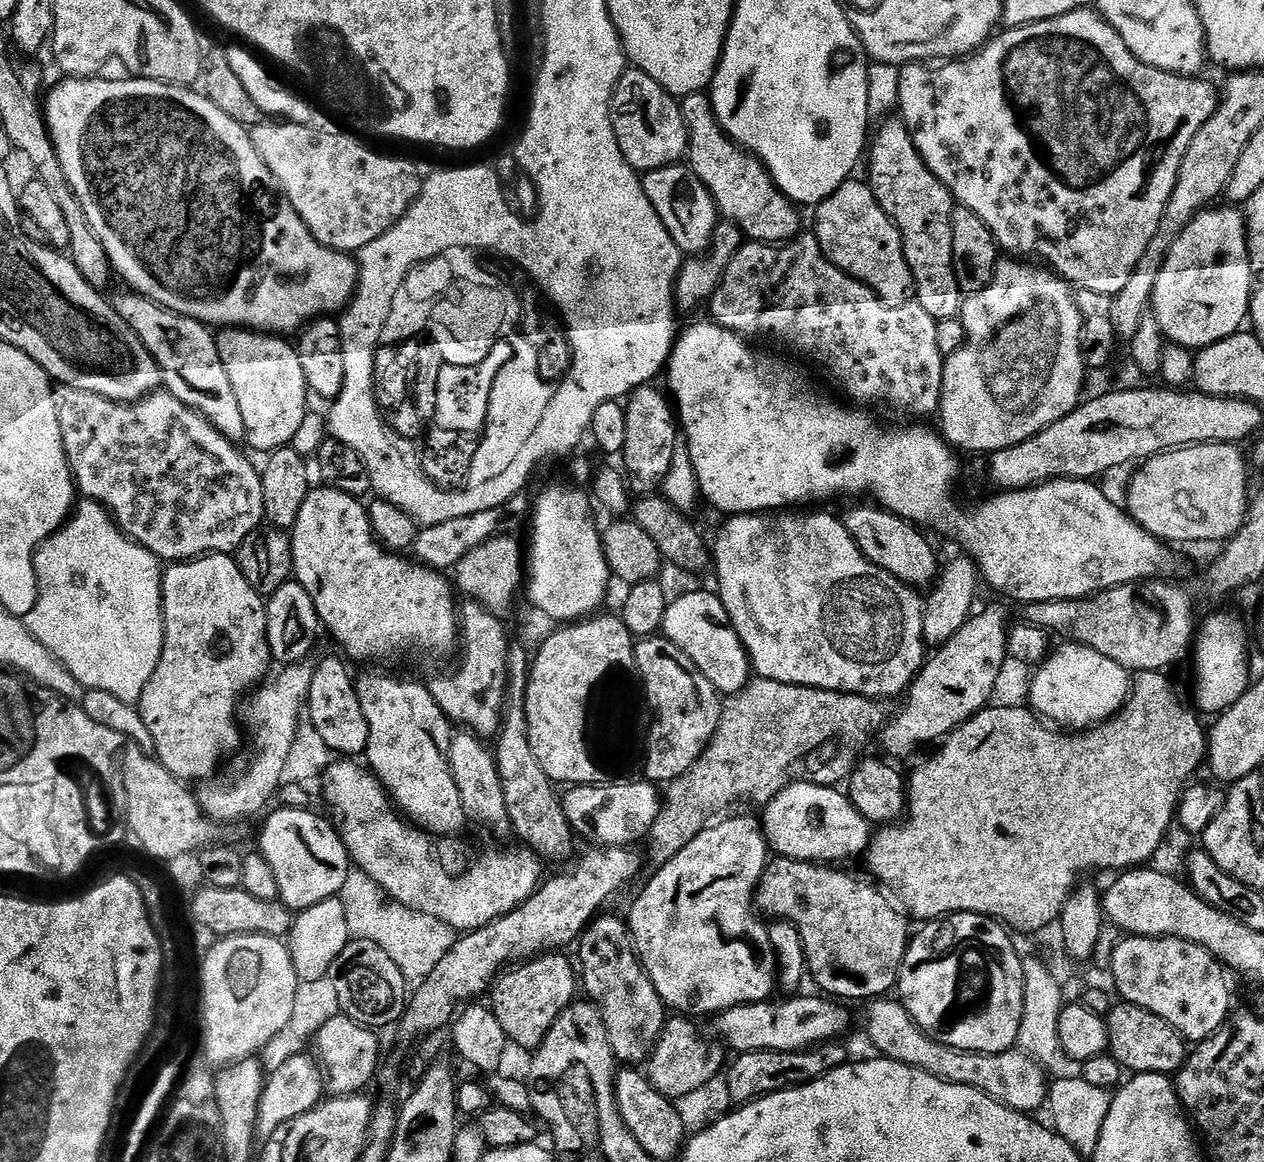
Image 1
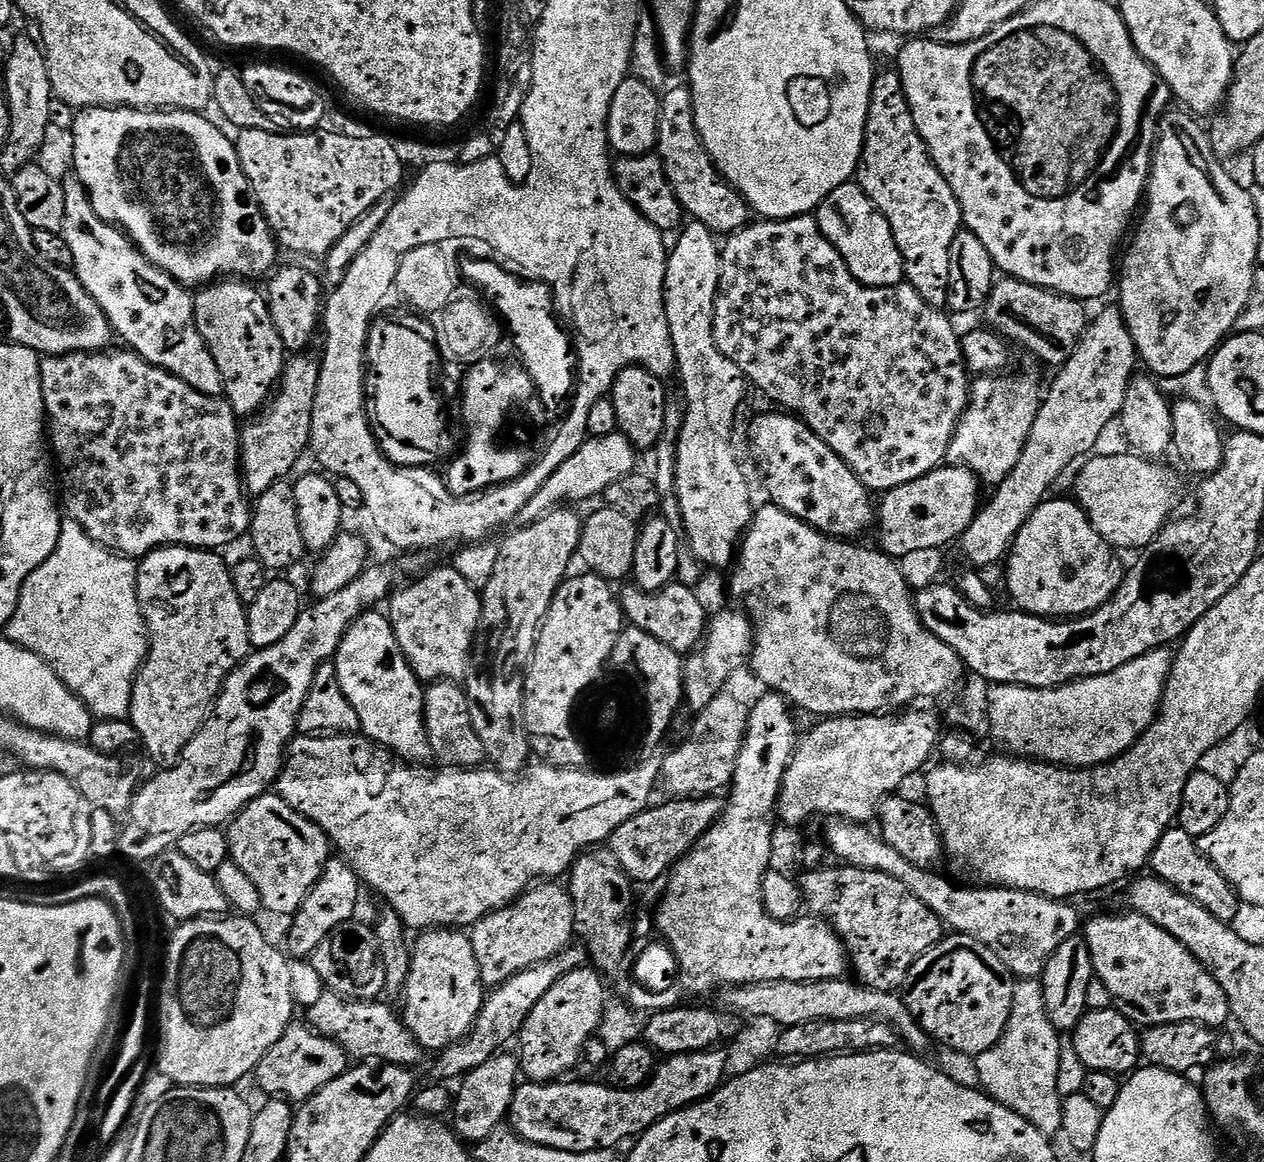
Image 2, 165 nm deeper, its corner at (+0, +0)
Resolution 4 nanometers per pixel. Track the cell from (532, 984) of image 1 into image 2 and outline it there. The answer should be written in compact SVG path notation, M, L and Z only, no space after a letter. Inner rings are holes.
M537 883L529 887L513 904L499 908L482 917L477 924L471 925L474 958L478 958L478 970L485 989L497 988L514 978L514 974L532 968L535 964L545 964L573 943L576 923L572 898L567 887L560 885L559 888L558 884Z

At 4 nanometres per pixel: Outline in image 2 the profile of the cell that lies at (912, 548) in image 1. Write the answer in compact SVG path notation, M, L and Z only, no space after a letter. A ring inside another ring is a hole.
M780 410L772 411L776 412L758 417L748 428L752 448L768 479L767 499L826 536L860 538L856 536L862 535L871 524L873 527L878 516L873 493L803 420Z

